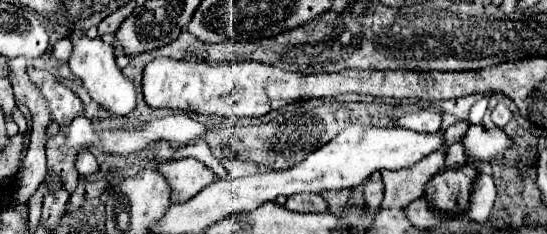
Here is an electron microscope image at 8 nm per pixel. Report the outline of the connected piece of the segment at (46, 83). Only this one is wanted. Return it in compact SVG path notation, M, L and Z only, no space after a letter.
M27 68L27 74L37 84L37 88L43 92L43 96L47 98L47 102L51 106L51 118L53 118L53 122L57 122L59 126L63 126L63 124L69 124L73 118L81 116L83 104L81 104L81 100L67 86L63 86L61 82L57 82L45 70Z

